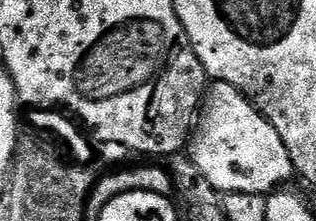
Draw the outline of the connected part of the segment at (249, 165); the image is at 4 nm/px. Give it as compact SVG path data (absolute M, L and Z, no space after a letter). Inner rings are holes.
M212 82L204 94L196 131L189 143L192 164L219 193L270 194L294 176L288 150L268 121L228 82Z

